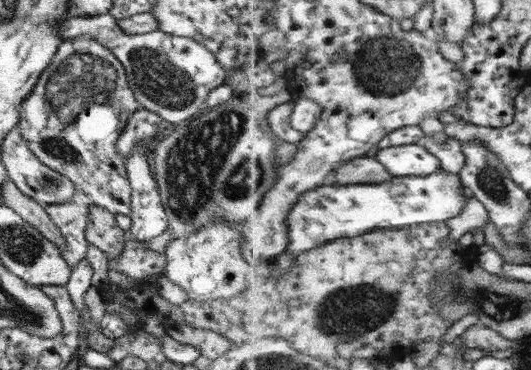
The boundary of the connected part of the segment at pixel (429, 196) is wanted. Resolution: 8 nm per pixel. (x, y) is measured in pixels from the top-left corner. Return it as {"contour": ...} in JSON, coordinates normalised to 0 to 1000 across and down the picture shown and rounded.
{"contour":[[[829,457],[808,476],[746,478],[736,492],[629,503],[612,497],[573,522],[548,565],[540,605],[542,684],[565,686],[610,665],[633,643],[667,643],[704,616],[761,619],[768,611],[844,597],[879,554],[879,508],[863,473]]]}

